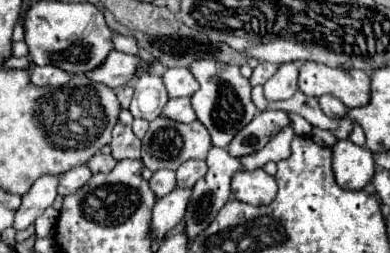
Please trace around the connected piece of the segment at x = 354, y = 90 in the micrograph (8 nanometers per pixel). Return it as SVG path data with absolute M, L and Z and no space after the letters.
M307 61L299 69L299 89L311 97L333 95L353 109L369 99L369 75L359 69L331 69L323 63Z

